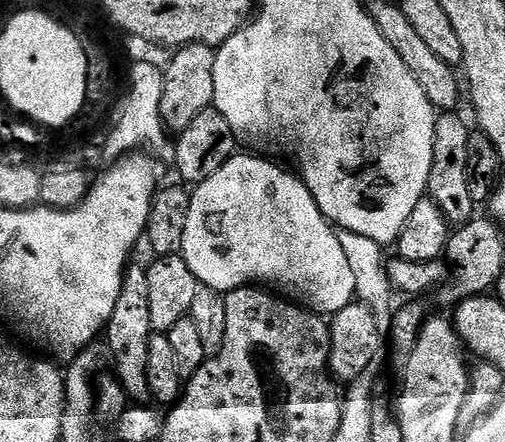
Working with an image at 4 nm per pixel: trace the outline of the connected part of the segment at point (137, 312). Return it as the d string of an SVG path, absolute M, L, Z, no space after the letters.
M130 264L125 268L125 279L119 292L119 300L115 300L115 312L111 312L109 325L103 331L103 338L109 341L109 354L113 357L112 373L127 392L131 400L145 400L149 398L149 385L147 384L147 348L149 338L155 331L151 328L151 311L148 307L146 267Z

